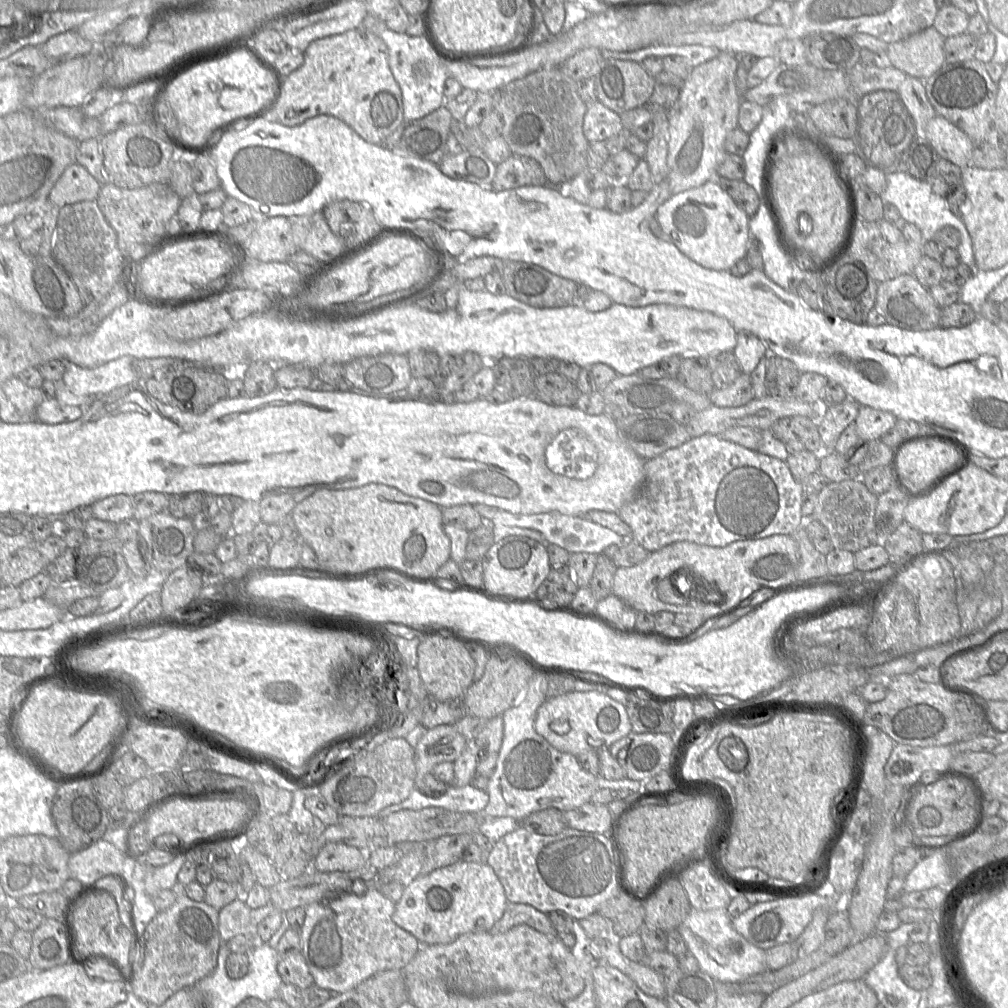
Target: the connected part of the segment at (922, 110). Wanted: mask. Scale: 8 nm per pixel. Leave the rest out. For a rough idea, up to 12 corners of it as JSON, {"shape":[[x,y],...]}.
{"shape":[[906,76],[897,92],[919,130],[937,115],[923,80]]}

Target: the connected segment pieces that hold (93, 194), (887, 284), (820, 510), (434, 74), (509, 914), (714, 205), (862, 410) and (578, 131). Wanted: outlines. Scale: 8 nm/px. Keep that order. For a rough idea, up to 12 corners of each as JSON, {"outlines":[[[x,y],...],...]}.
{"outlines":[[[75,162],[63,171],[48,199],[58,208],[96,200],[101,186]],[[913,274],[878,283],[876,309],[911,331],[940,327],[940,308]],[[861,478],[829,482],[811,518],[834,549],[878,544],[877,495]],[[423,35],[379,37],[404,120],[443,106],[450,76]],[[508,902],[489,931],[505,933],[526,924],[559,937],[549,918],[528,904]],[[716,179],[672,195],[655,215],[700,266],[746,257],[749,217]],[[860,406],[854,421],[859,439],[872,441],[895,427],[890,412]],[[560,68],[497,89],[512,154],[548,183],[588,169],[588,105]]]}

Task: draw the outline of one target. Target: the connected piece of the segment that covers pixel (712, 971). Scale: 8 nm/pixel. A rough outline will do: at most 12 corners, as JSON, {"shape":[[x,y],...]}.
{"shape":[[726,909],[690,910],[677,928],[700,970],[737,983],[767,970],[766,952]]}

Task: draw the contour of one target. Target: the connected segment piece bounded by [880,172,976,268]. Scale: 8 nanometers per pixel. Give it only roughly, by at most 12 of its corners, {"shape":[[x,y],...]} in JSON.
{"shape":[[887,172],[880,196],[894,204],[924,241],[957,228],[961,262],[976,268],[962,218],[927,181]]}

